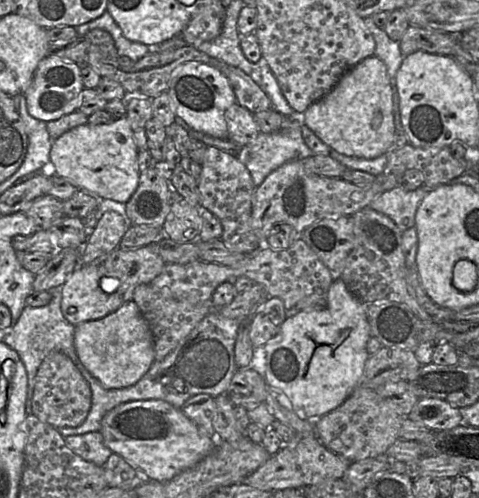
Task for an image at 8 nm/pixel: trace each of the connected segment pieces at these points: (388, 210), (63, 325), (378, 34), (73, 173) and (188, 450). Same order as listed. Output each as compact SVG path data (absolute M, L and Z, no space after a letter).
M400 186L384 192L375 198L369 207L388 216L401 232L415 226L415 215L422 200L434 188L420 187L413 191Z
M55 287L51 289L50 292L52 294L52 299L46 306L25 306L19 319L14 324L12 331L3 341L17 352L27 373L27 397L25 404L27 416L32 414L32 396L37 371L48 354L52 351L60 351L66 354L77 367L78 365L83 365L75 350L75 326L66 320L61 311L62 287Z
M371 17L363 19L375 40L374 55L385 64L391 87L397 88L396 74L404 57L399 42L391 39L383 29L376 26Z
M127 117L109 124L83 124L63 133L53 140L50 162L54 174L69 179L79 190L86 191L121 203L126 203L139 184L139 149L134 140L134 131Z
M158 399L131 401L114 407L103 417L100 433L113 453L121 455L148 479L161 482L194 467L217 444L217 438L201 432L181 409Z

